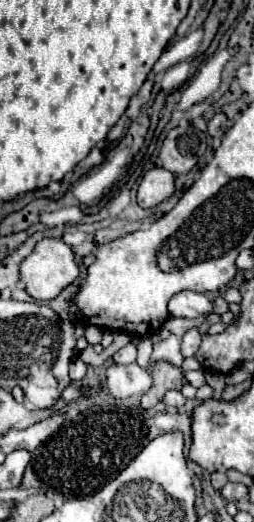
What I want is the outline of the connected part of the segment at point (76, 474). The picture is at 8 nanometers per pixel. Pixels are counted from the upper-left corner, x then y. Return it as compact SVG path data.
M107 405L77 409L41 447L31 453L31 463L19 483L19 489L33 487L39 491L59 491L63 497L89 497L115 479L117 467L129 463L151 439L169 431L183 431L185 445L191 445L191 417L185 413L157 413L147 419L131 407Z

